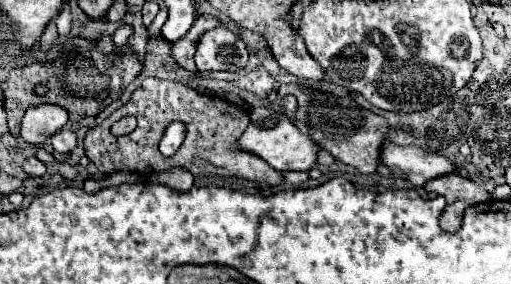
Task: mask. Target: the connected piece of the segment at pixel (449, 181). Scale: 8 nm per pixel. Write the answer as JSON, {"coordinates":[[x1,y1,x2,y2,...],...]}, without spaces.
{"coordinates":[[448,173,446,177,436,177,434,181,428,181,424,185,424,189,428,193,446,197,448,203,464,201,466,205,478,205,478,203,484,203,490,199,490,193,484,187,476,185,474,181,470,181,458,173]]}

